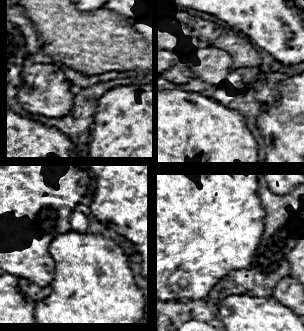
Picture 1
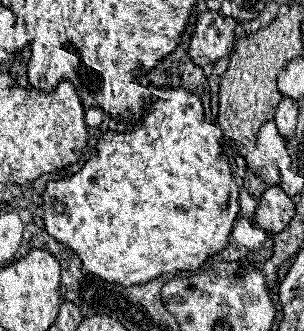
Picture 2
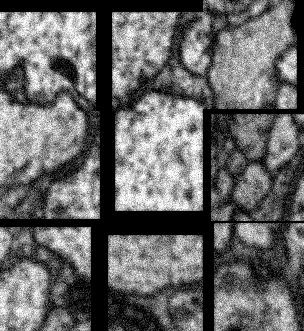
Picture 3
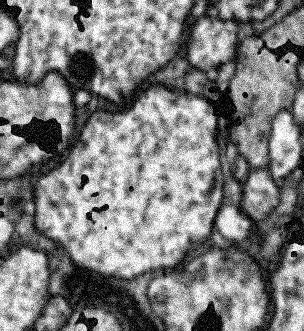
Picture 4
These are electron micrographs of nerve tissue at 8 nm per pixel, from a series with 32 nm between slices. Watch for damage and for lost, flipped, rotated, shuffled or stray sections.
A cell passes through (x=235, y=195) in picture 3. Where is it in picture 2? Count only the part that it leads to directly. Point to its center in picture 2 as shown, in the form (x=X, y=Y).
(x=276, y=210)

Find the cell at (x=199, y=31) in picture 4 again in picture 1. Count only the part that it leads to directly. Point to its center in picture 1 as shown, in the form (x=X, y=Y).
(x=57, y=100)

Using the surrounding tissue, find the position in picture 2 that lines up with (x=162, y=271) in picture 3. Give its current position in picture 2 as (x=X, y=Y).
(x=155, y=259)

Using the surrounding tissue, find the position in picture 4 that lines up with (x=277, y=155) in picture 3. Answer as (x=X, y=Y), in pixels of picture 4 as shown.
(x=279, y=163)

